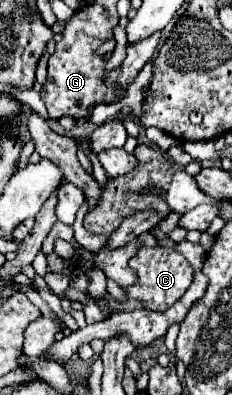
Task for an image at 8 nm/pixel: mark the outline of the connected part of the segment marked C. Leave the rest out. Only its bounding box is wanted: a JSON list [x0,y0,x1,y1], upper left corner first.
[126,247,194,311]

